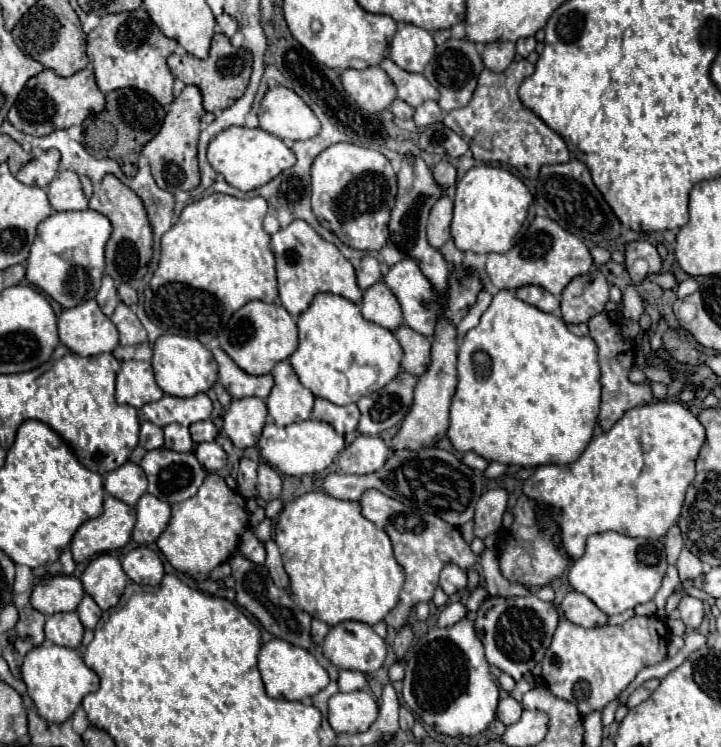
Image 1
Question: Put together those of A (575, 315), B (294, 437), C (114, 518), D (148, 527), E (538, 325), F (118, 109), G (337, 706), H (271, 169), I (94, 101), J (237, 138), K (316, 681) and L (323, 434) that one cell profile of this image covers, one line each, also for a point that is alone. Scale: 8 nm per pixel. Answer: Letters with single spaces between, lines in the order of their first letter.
A
B L
C
D
E
F
G
H J
I
K

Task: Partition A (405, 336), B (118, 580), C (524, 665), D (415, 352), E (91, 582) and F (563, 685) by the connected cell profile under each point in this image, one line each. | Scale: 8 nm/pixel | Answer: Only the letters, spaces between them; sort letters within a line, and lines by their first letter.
A D
B E
C
F

